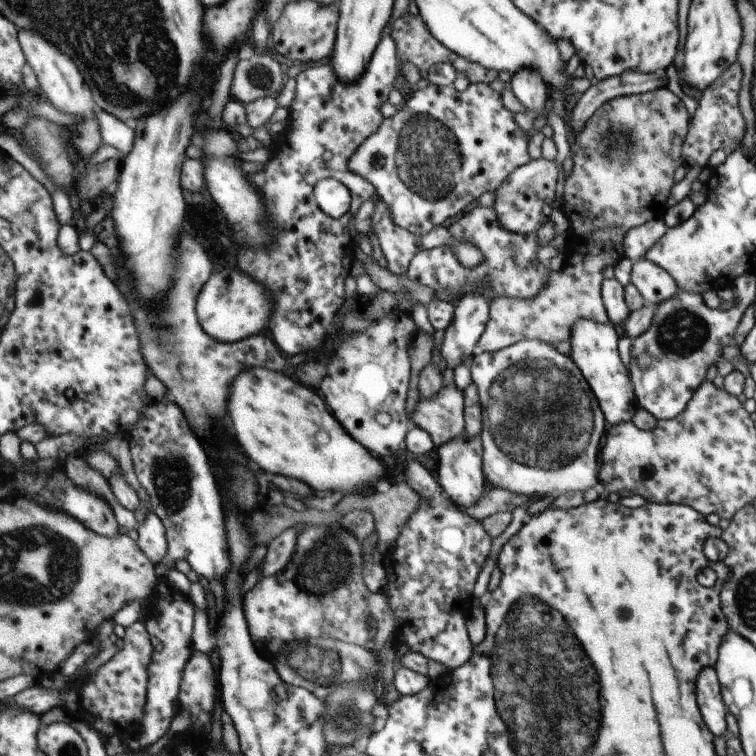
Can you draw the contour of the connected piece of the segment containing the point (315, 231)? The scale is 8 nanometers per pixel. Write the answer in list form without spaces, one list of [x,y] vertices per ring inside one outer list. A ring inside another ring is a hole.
[[[383,34],[375,58],[353,84],[341,82],[329,62],[299,72],[295,76],[295,96],[287,108],[289,118],[269,148],[271,158],[257,172],[247,174],[255,188],[263,188],[263,196],[267,196],[267,216],[271,216],[271,224],[275,222],[275,240],[271,248],[239,250],[239,270],[267,284],[271,296],[275,296],[275,316],[271,316],[271,328],[267,330],[289,356],[309,354],[321,346],[325,330],[333,326],[331,318],[345,298],[343,280],[355,262],[353,252],[357,250],[347,224],[357,214],[355,210],[377,192],[369,180],[351,172],[347,164],[357,148],[383,124],[379,106],[393,88],[397,60],[395,40],[391,34]],[[319,180],[337,180],[349,190],[351,208],[347,214],[335,220],[317,206],[313,188]]]

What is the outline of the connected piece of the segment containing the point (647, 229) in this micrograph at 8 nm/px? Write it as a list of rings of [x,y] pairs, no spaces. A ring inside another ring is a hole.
[[[651,220],[639,228],[631,228],[623,240],[623,256],[631,262],[643,260],[651,246],[655,246],[667,234],[667,230],[669,228],[663,224],[663,220]]]

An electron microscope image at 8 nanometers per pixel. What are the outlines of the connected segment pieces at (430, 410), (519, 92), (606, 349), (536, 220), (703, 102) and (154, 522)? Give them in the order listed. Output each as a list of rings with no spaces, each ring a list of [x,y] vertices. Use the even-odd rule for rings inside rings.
[[[455,384],[443,386],[433,398],[419,400],[411,412],[415,428],[423,428],[435,448],[455,440],[463,430],[463,394]]]
[[[519,68],[511,78],[511,92],[525,106],[525,110],[535,110],[541,114],[549,88],[535,70]]]
[[[577,320],[571,328],[569,344],[571,344],[569,358],[589,380],[595,396],[599,398],[599,408],[603,408],[605,424],[617,426],[619,422],[625,422],[625,424],[631,422],[631,416],[635,416],[635,396],[633,396],[631,382],[629,382],[631,376],[627,376],[627,370],[617,356],[615,328],[609,322],[599,324],[595,320]]]
[[[531,160],[529,164],[515,168],[511,176],[493,192],[495,202],[493,202],[493,212],[497,216],[499,228],[505,228],[513,234],[535,234],[539,226],[543,226],[549,220],[549,214],[555,208],[555,184],[557,184],[557,168],[549,160]]]
[[[739,62],[731,64],[721,76],[719,80],[705,90],[705,96],[701,96],[697,100],[697,110],[695,116],[691,118],[691,128],[687,128],[687,138],[683,142],[683,154],[685,154],[685,168],[705,168],[707,166],[707,158],[723,148],[725,154],[731,154],[733,150],[737,150],[741,144],[741,136],[745,130],[743,118],[739,114],[739,106],[737,106],[737,94],[739,94],[739,82],[741,82],[741,66]]]
[[[149,512],[145,522],[137,526],[137,532],[139,532],[139,540],[137,540],[139,546],[155,562],[155,566],[163,562],[169,552],[169,538],[167,538],[167,526],[157,516],[157,512]]]

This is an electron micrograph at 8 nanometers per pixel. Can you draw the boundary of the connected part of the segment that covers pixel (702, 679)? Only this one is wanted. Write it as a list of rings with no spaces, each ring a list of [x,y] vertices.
[[[703,668],[699,672],[699,680],[695,680],[695,688],[699,688],[699,708],[703,708],[703,720],[707,720],[707,728],[711,728],[713,736],[723,736],[727,730],[725,702],[721,702],[721,684],[715,678],[713,668]]]

